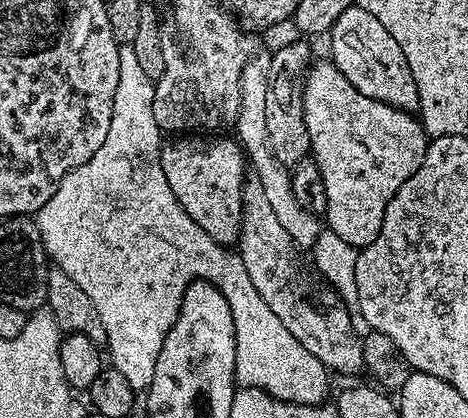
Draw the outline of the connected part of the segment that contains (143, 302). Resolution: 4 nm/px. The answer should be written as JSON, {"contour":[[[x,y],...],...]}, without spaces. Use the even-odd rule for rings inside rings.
{"contour":[[[121,44],[118,54],[120,55],[120,78],[116,85],[116,94],[113,99],[112,124],[109,127],[108,136],[104,139],[104,143],[97,148],[96,154],[92,155],[91,159],[81,164],[80,167],[73,169],[68,175],[64,175],[60,187],[56,187],[56,195],[52,195],[52,199],[48,199],[48,203],[44,203],[44,207],[38,210],[36,220],[42,241],[46,245],[49,260],[59,269],[64,271],[70,269],[67,275],[74,273],[74,278],[72,279],[80,286],[80,291],[84,291],[84,295],[88,295],[88,299],[94,297],[92,303],[96,307],[96,315],[100,315],[100,323],[104,323],[104,331],[106,332],[105,348],[108,350],[109,364],[116,371],[120,371],[120,375],[124,375],[124,379],[128,379],[128,387],[132,387],[136,391],[145,391],[149,389],[152,383],[152,375],[156,367],[156,355],[160,355],[160,347],[164,343],[172,323],[176,323],[178,318],[180,303],[184,299],[186,288],[193,281],[211,281],[213,285],[221,286],[223,284],[222,280],[226,277],[226,272],[230,269],[230,265],[237,266],[240,258],[237,252],[231,251],[227,246],[216,243],[216,239],[212,239],[212,235],[208,231],[204,231],[204,227],[200,227],[200,223],[193,221],[188,215],[188,211],[184,211],[184,207],[180,207],[176,195],[172,195],[172,187],[168,186],[168,179],[164,176],[162,164],[159,163],[159,155],[162,153],[164,139],[152,112],[152,100],[155,99],[153,78],[141,70],[140,63],[137,62],[135,51],[131,44]],[[106,241],[110,241],[110,245],[138,245],[138,253],[94,253],[94,249],[102,249],[102,245],[106,245]]]}

